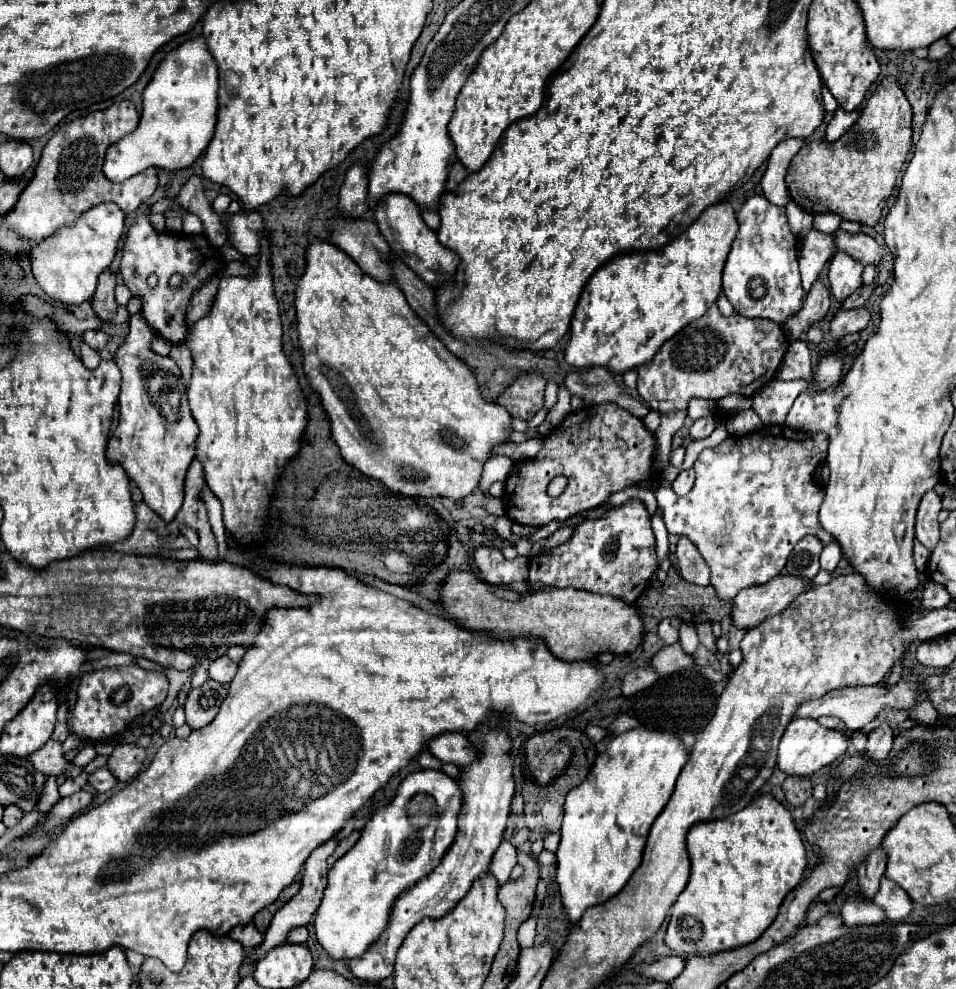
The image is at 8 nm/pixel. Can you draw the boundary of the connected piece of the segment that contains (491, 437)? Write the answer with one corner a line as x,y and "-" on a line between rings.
313,239
311,245
305,249
305,273
297,283
297,291
295,291
295,309
297,309
297,333
299,333
299,345
301,345
301,353
303,353
303,371
311,383
311,389
319,395
321,405
329,417
331,423
331,437
337,443
341,457
353,465
355,469
359,469
361,473
365,473
367,477
379,479
381,483
385,483
391,491
403,493
407,497
417,497
417,499
429,499
429,497
441,497
441,499
451,499
451,501
463,501
467,495
471,495
481,481
481,473
483,473
483,465
485,461
489,461
493,457
493,449
501,447
501,445
509,445
509,437
513,433
511,423
513,417
509,415
509,411
499,405
497,401
487,401
481,395
481,387
477,383
475,373
467,367
467,363
463,363
459,357
455,357
441,341
437,335
433,335
429,331
429,327
411,311
411,307
405,301
403,291
397,287
397,283
389,283
389,281
377,281
373,277
369,277
367,273
361,271
361,267
341,249
337,249
335,245
321,241
321,239

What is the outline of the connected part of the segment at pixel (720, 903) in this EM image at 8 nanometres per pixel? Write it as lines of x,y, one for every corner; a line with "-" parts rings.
759,795
751,805
725,819
701,821
687,833
691,877
671,909
665,943
677,953
717,953
755,941
773,923
785,895
799,885
807,865
805,847
791,813
773,797

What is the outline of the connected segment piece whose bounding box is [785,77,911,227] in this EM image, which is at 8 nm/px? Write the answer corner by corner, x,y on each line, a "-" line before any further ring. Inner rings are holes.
885,77
861,117
835,143
811,141
791,161
785,183
791,199
805,211
837,213
847,221
877,225
887,199
893,195
897,175
911,149
911,105
895,77

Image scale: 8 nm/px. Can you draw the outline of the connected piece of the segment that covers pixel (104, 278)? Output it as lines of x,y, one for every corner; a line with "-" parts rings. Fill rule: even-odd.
111,271
101,273
101,281
97,285
97,293
95,293
91,305
97,313
97,317
103,321
111,321
115,317
115,311
117,311
115,287
117,287
117,275

